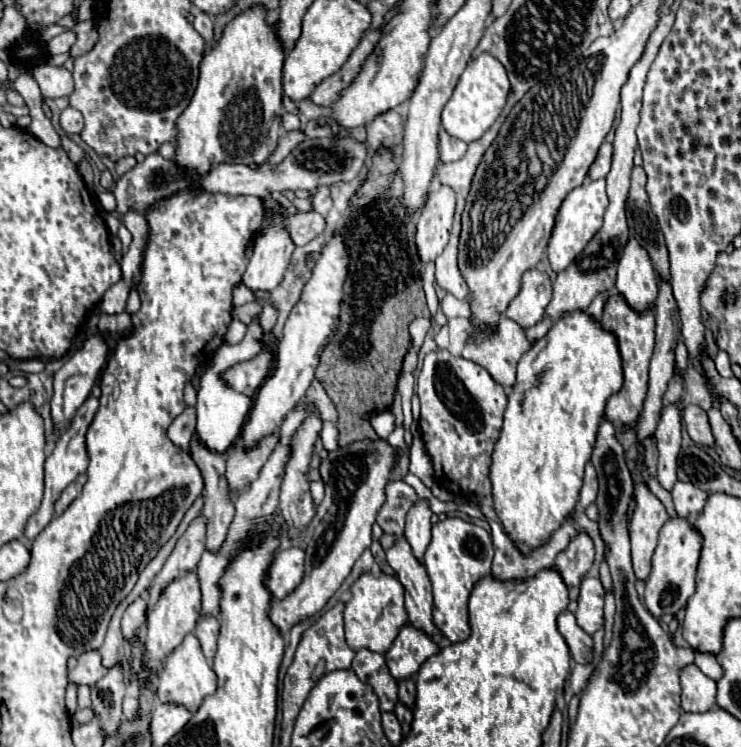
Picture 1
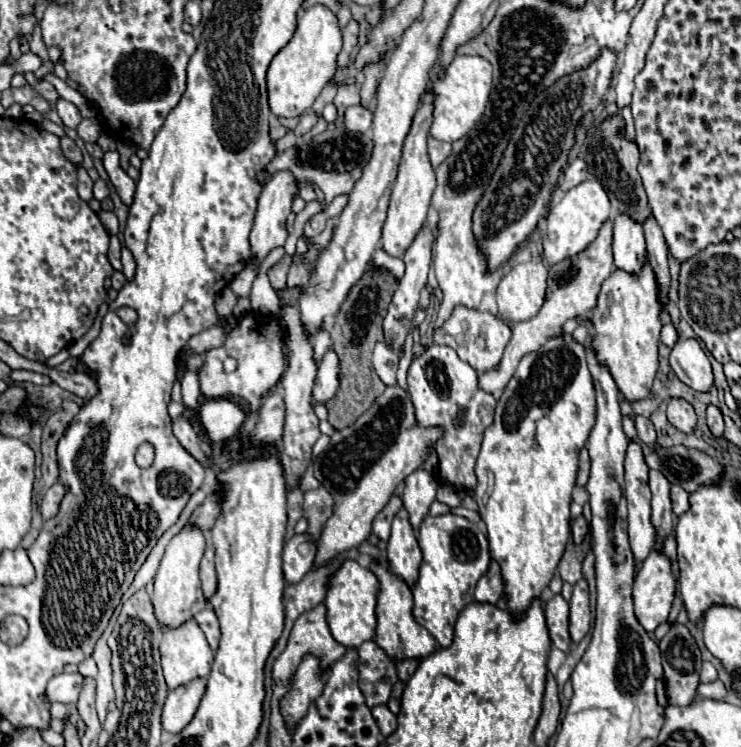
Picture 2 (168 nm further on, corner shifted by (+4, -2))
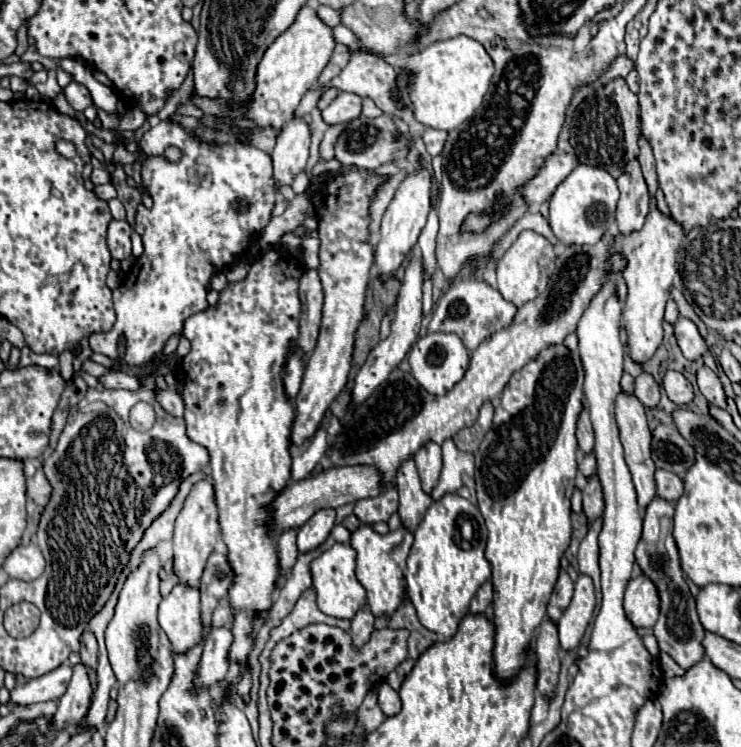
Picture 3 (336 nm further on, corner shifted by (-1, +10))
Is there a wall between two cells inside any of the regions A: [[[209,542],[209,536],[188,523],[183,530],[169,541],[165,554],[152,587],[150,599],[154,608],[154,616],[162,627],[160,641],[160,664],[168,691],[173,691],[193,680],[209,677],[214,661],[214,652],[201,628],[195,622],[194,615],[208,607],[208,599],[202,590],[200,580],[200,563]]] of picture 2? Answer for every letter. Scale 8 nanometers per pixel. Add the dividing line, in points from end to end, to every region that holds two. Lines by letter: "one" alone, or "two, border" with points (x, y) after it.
A: two, border (193, 619), (188, 619), (178, 627), (162, 627)

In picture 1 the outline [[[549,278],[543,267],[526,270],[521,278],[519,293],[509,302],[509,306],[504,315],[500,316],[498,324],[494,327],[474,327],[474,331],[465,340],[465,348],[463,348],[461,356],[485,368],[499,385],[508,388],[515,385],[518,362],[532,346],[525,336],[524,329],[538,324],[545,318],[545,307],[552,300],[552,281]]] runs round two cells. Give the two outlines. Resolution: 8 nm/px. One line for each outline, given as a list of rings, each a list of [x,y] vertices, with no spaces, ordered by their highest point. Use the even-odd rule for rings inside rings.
[[[543,267],[526,270],[519,293],[507,306],[504,315],[527,329],[545,318],[545,307],[552,300],[552,281]]]
[[[501,315],[498,324],[494,327],[474,327],[474,331],[465,340],[465,348],[463,348],[461,356],[485,368],[499,385],[510,388],[516,382],[518,362],[523,354],[530,350],[531,346],[532,344],[525,336],[524,328],[517,325],[517,322],[511,320],[507,315]]]

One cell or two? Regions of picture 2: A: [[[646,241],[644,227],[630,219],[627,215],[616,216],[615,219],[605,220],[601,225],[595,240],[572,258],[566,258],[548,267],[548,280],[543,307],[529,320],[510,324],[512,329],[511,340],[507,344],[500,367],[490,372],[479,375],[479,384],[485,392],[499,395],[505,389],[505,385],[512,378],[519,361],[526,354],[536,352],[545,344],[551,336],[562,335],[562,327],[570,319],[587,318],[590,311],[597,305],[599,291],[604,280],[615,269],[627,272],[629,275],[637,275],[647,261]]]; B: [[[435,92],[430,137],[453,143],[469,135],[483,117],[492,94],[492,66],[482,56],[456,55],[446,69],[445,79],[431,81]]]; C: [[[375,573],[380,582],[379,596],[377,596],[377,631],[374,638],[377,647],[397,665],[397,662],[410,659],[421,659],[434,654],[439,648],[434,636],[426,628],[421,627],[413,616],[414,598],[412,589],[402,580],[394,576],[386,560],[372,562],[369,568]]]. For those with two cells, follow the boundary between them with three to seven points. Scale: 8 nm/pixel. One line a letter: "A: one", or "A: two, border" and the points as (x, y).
A: two, border (612, 219), (611, 250), (613, 265), (616, 268)
B: one
C: one

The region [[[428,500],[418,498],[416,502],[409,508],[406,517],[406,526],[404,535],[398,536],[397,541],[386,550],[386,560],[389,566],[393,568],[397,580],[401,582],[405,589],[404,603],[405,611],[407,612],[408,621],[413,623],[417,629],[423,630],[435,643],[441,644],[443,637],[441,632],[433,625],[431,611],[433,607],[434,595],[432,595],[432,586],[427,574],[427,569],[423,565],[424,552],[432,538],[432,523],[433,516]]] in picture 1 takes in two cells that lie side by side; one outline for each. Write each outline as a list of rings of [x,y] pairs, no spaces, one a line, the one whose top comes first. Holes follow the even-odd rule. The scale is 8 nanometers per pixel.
[[[418,498],[409,508],[406,517],[404,536],[409,541],[414,557],[417,557],[421,563],[423,562],[425,549],[429,546],[432,538],[431,517],[433,514],[428,500]]]
[[[398,536],[397,541],[386,550],[386,560],[389,566],[393,568],[397,580],[401,582],[405,589],[404,603],[405,611],[407,612],[408,621],[413,623],[417,629],[423,630],[435,643],[441,644],[443,637],[441,632],[433,625],[431,611],[433,607],[434,595],[432,595],[432,586],[427,574],[427,569],[417,557],[414,557],[413,550],[409,545],[406,536]]]

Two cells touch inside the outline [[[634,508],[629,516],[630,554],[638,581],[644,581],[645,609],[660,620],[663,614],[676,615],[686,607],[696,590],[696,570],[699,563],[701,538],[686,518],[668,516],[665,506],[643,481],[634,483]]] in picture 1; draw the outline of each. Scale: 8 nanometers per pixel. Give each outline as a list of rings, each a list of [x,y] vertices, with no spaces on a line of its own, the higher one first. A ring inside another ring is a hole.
[[[643,481],[634,483],[634,508],[629,516],[630,554],[638,581],[644,581],[651,570],[651,560],[661,527],[670,519],[665,506]]]
[[[671,517],[661,527],[651,560],[651,570],[644,580],[643,603],[645,609],[655,619],[660,620],[663,614],[676,615],[683,607],[686,607],[688,598],[695,593],[696,570],[702,543],[703,538],[686,518]]]

